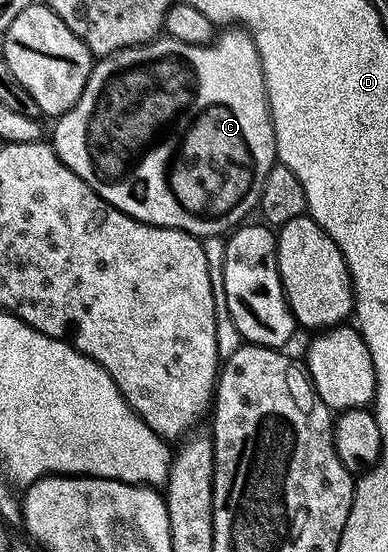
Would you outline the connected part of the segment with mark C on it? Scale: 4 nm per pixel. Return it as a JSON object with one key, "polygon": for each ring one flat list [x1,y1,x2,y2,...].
{"polygon":[[232,25,215,36,210,43,187,43,171,37,157,37,133,47,123,47,113,55,106,55,95,60,90,77,86,81,86,89,82,89,82,97,67,113,55,120,56,128,52,131,50,146,56,156,71,171,78,173,98,197,102,197,114,209,137,219,139,223,153,223,156,227,173,227,197,237,207,235,223,236,231,232,237,225,243,224,251,211,255,212,262,197,262,184,266,181,266,173,278,162,276,157,276,134,272,124,272,111,268,108,266,81,262,73,262,61,258,57,258,49,251,35,240,25]]}

